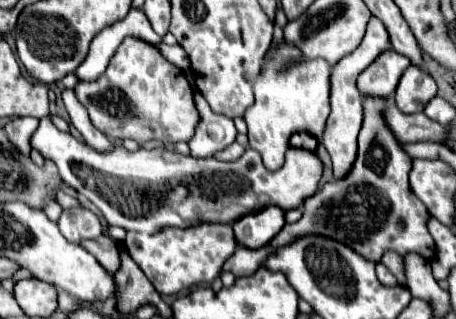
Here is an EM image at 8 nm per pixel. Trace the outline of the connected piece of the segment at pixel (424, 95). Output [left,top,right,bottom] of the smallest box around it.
[396,66,436,114]

